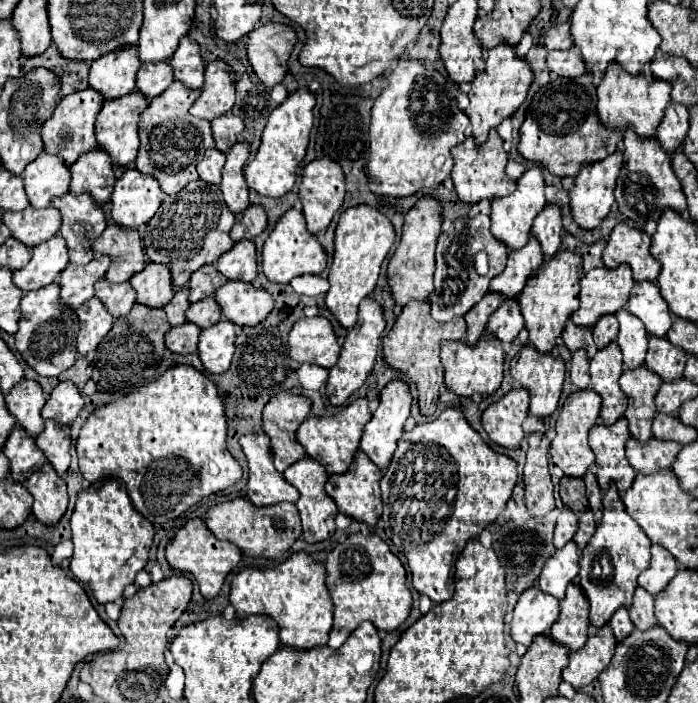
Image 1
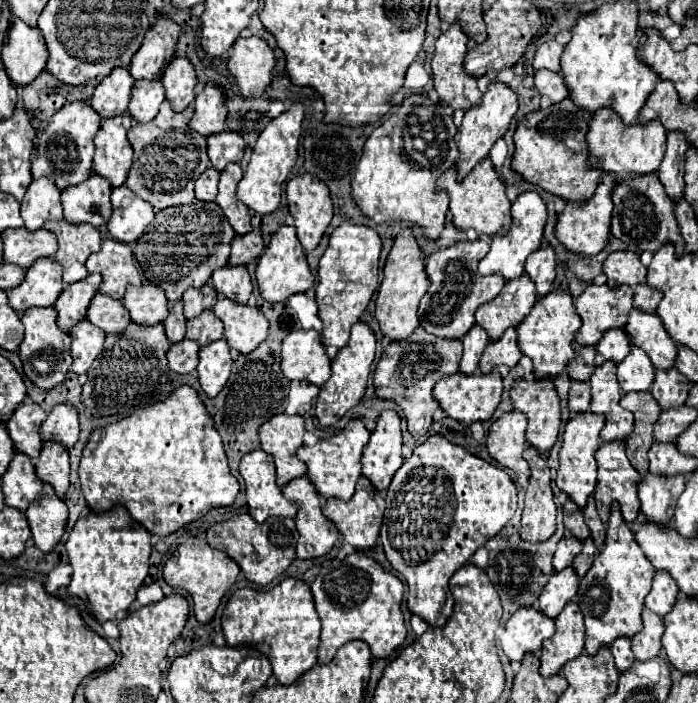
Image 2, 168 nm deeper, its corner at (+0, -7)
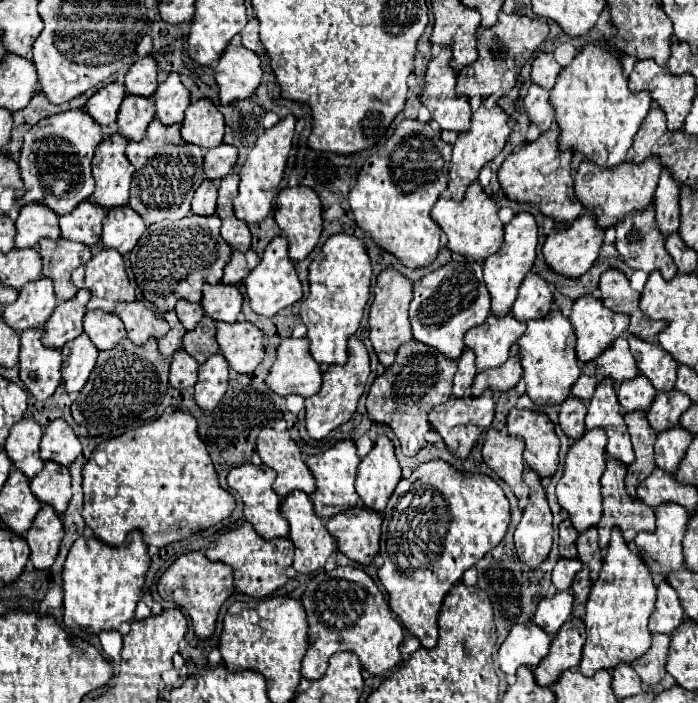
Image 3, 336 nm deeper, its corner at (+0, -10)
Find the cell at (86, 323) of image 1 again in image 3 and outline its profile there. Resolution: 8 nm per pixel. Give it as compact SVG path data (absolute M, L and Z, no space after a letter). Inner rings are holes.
M81 334L75 340L67 342L61 348L61 354L63 354L61 376L63 376L65 390L79 392L87 382L91 370L95 368L99 350L91 344L91 340L87 340L87 334Z

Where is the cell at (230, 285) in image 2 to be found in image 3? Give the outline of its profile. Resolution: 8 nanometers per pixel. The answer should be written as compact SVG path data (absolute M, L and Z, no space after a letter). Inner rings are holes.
M205 284L203 286L203 312L211 316L215 322L237 322L237 316L241 312L243 296L237 286L227 284Z

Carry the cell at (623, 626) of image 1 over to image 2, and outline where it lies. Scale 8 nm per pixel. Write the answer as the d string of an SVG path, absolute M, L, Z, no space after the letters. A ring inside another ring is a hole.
M617 637L611 643L611 653L615 657L615 665L617 665L619 671L629 669L633 665L633 661L635 661L633 651L631 651L631 639L629 637Z

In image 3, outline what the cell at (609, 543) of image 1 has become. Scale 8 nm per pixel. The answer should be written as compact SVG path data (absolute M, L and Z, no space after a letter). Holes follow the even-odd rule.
M613 530L599 580L591 588L587 614L583 618L587 628L583 660L579 664L579 672L583 676L593 676L597 670L613 670L617 664L633 664L649 650L651 632L647 622L655 610L655 596L657 588L649 568L635 552L631 552L621 532Z

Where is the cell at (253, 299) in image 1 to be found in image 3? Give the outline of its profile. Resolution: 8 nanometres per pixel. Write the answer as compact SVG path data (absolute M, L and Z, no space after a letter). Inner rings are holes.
M217 322L215 338L225 360L239 374L255 372L263 360L263 332L249 322Z

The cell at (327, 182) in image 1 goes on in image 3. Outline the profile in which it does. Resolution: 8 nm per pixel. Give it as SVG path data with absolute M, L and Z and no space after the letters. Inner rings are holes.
M295 186L295 188L283 188L275 202L275 224L281 228L283 236L289 242L289 258L293 262L299 262L309 256L309 252L317 246L321 228L323 228L323 208L319 202L319 196L307 188L307 186Z

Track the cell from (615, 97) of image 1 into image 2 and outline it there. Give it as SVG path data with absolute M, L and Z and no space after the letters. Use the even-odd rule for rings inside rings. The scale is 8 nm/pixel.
M601 107L593 113L593 119L589 123L587 133L587 145L589 145L589 157L593 167L601 167L605 173L615 173L617 181L625 175L643 175L659 169L659 163L665 153L665 135L661 121L649 121L649 123L631 123L625 125L621 117L609 107Z

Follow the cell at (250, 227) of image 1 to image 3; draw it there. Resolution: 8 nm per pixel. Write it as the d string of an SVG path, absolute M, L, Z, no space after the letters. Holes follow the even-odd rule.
M249 250L249 252L245 252L245 254L241 254L241 252L233 252L233 256L231 256L231 260L229 260L229 264L225 266L225 274L223 274L223 284L241 284L243 282L243 278L255 268L259 264L259 256L253 252L253 250Z

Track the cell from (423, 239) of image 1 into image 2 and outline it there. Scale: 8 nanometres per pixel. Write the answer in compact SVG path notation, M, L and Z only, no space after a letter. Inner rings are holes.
M405 227L393 243L393 249L387 257L385 269L383 269L383 281L379 285L379 293L377 293L377 321L381 325L381 331L391 337L391 339L405 339L409 337L409 333L419 325L419 317L417 317L417 309L419 309L419 301L421 297L427 293L431 281L429 275L425 271L425 255L417 243L417 239L413 237L413 229Z

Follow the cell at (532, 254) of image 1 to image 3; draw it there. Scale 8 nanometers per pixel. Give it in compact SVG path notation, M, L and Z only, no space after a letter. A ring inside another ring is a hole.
M511 314L503 316L503 320L495 320L489 316L481 326L471 328L465 334L465 346L475 352L477 372L487 368L499 368L507 362L511 346L525 332L525 324L511 320Z

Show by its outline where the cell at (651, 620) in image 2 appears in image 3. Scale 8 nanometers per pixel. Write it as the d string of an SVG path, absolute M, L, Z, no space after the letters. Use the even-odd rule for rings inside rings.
M653 634L653 644L647 652L647 656L639 658L633 668L639 674L643 684L657 684L665 676L665 662L669 652L669 636Z

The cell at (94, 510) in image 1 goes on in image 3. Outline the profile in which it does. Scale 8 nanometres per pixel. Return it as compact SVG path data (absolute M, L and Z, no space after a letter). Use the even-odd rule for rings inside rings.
M139 532L129 536L127 548L111 548L97 538L77 538L63 568L63 624L81 628L87 634L99 634L103 630L119 630L123 622L131 622L149 562L147 544Z

